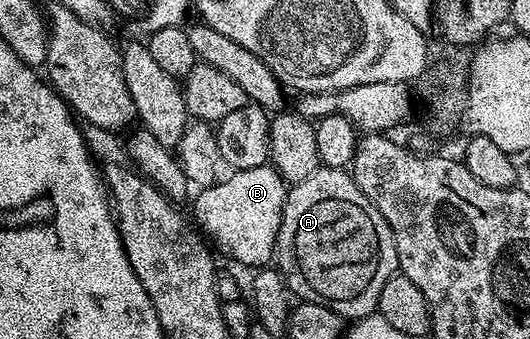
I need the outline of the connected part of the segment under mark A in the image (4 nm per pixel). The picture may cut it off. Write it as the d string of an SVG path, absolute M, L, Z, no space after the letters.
M320 167L307 181L299 181L288 188L277 234L275 263L285 277L286 287L300 302L323 305L346 321L374 314L383 285L399 271L395 237L387 221L383 221L383 213L367 201L348 170L330 167Z

